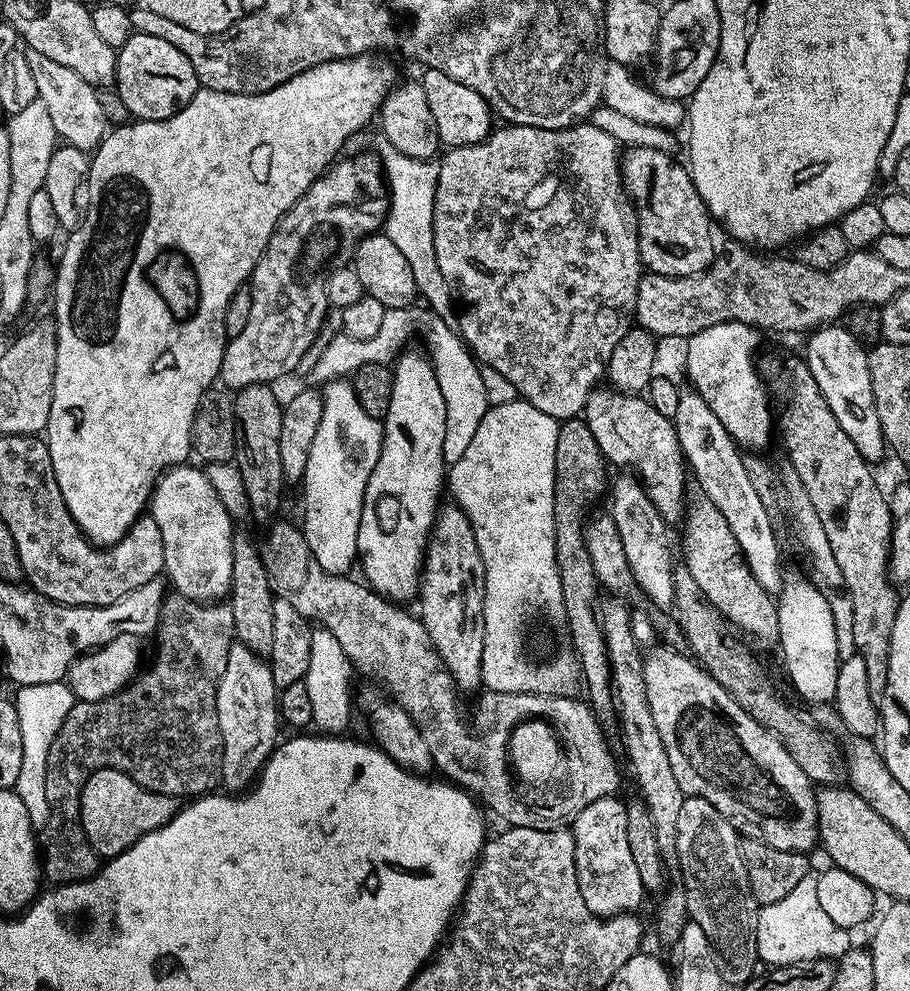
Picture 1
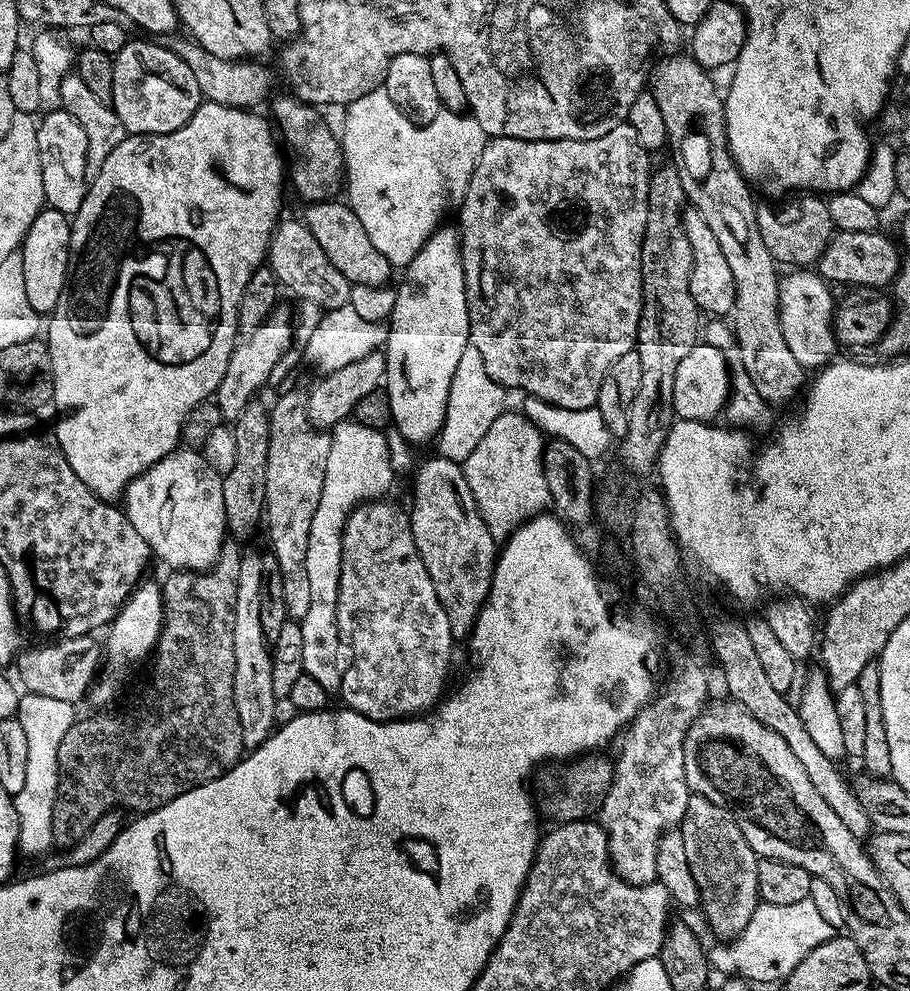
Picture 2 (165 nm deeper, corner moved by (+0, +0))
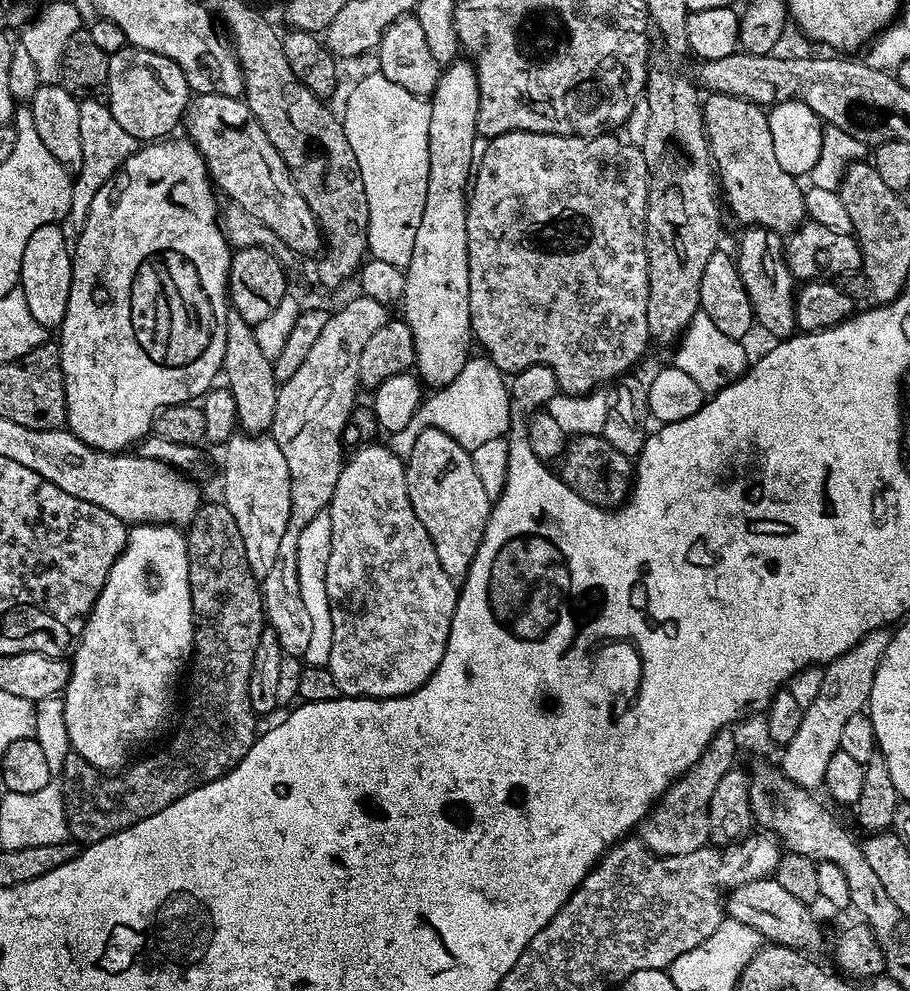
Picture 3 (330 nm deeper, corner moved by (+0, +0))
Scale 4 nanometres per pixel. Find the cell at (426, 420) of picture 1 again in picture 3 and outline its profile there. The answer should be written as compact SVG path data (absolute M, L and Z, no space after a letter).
M457 58L441 71L436 89L430 95L426 206L422 206L422 222L414 238L414 254L406 269L402 319L410 326L410 334L414 334L415 375L425 385L433 384L431 387L436 390L443 388L445 384L454 382L454 378L458 378L462 366L466 366L468 357L474 348L472 315L470 314L470 266L468 265L466 214L468 213L470 181L474 176L474 161L478 156L476 119L478 118L479 97L476 67L464 58Z

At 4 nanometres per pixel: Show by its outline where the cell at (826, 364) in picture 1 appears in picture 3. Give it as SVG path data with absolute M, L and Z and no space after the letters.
M748 226L743 231L740 245L734 251L734 259L742 286L750 298L755 323L776 336L772 338L787 338L797 331L794 302L798 282L792 277L790 266L786 266L785 241L781 233L771 232L769 228Z

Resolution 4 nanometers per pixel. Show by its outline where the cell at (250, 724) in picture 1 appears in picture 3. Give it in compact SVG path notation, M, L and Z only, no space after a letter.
M233 434L228 439L227 444L223 445L224 452L224 497L222 503L234 514L234 522L238 522L238 534L242 534L242 546L246 546L246 562L250 562L250 570L258 577L262 578L274 566L274 558L278 558L278 545L282 543L282 534L286 534L286 522L290 522L290 469L286 466L286 458L282 458L282 450L278 450L278 442L272 440L268 434Z

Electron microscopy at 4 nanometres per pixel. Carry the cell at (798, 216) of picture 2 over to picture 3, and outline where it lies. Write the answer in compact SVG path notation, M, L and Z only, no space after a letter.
M711 92L703 97L702 107L704 109L704 133L708 137L708 149L711 152L711 162L718 173L719 187L722 189L723 201L728 204L734 215L741 220L741 225L755 226L758 228L769 228L771 232L779 232L781 234L790 234L794 229L800 227L806 219L806 202L804 201L805 189L800 188L801 181L797 177L791 176L786 170L782 170L782 166L778 166L778 154L774 150L774 134L770 134L770 122L768 121L769 113L763 107L749 100L742 99L741 96L731 96L722 92Z

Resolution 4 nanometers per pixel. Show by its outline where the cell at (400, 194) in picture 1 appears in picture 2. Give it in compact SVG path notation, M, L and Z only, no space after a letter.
M383 87L370 94L362 94L347 105L342 131L344 170L346 173L346 203L358 214L358 222L382 254L386 254L393 266L406 266L422 250L432 233L441 227L440 215L448 204L448 183L457 180L460 186L467 185L474 174L474 166L488 145L490 137L471 114L441 110L428 125L416 125L390 100Z

